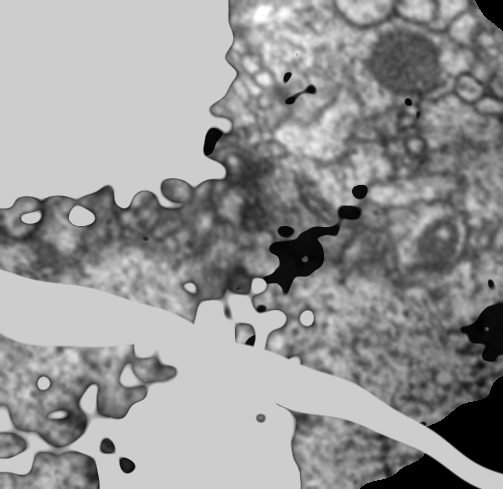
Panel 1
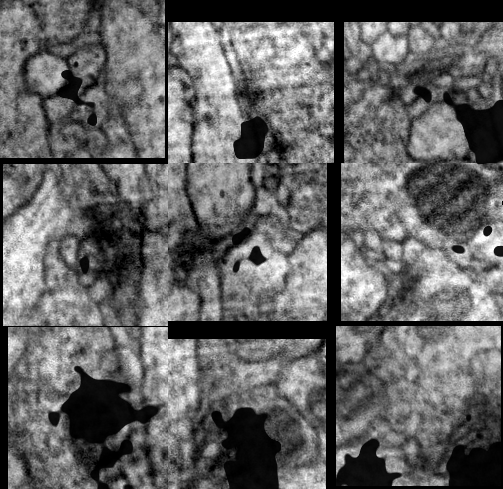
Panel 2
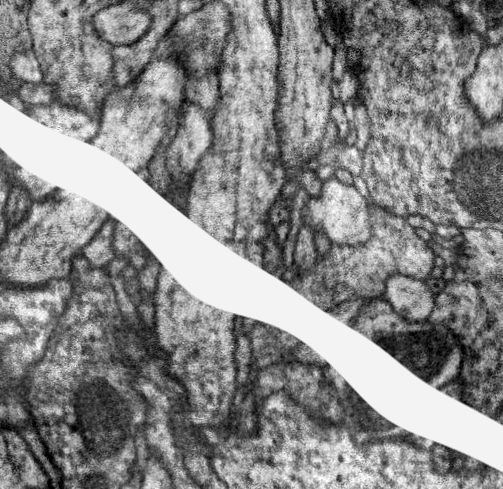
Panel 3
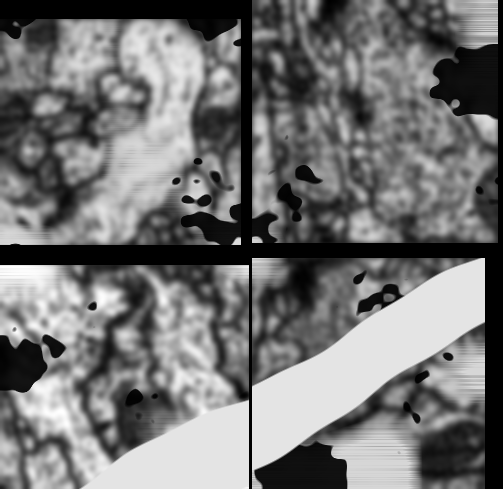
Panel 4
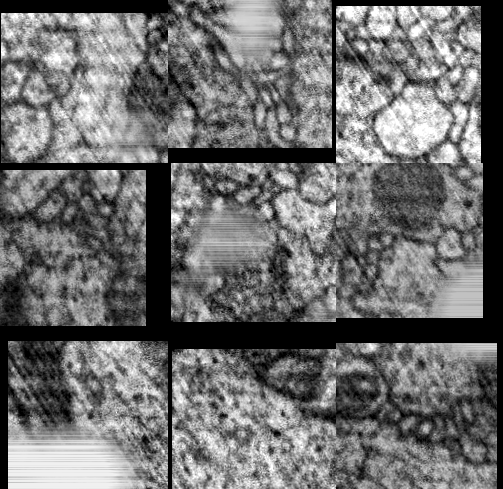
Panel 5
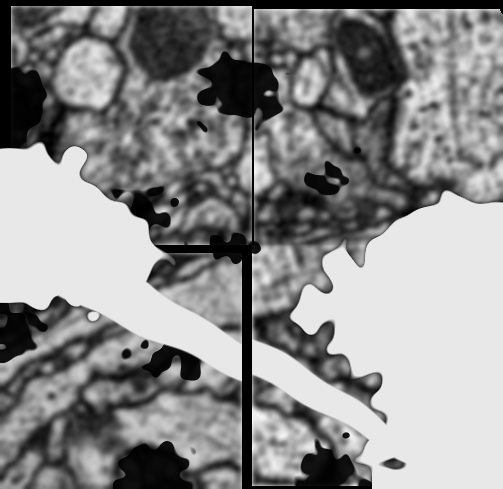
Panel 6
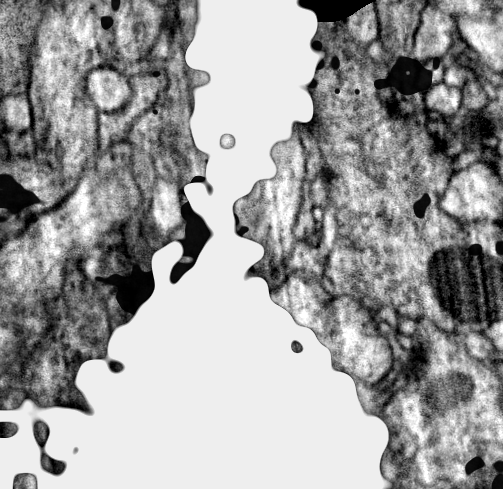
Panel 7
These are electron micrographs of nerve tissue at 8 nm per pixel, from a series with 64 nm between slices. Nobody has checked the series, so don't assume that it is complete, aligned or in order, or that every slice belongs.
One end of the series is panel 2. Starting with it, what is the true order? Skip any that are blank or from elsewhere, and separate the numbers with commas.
2, 7, 3, 6, 4, 5, 1

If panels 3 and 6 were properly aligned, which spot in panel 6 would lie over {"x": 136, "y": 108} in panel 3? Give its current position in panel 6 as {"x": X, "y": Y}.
{"x": 194, "y": 440}

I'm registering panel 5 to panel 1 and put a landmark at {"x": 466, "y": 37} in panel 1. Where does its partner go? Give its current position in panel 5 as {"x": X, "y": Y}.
{"x": 476, "y": 197}

